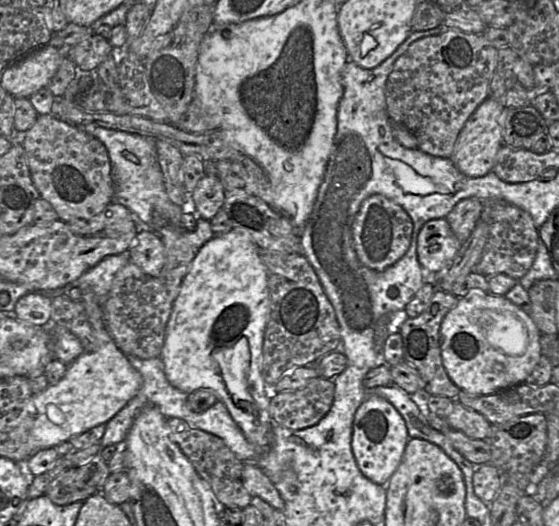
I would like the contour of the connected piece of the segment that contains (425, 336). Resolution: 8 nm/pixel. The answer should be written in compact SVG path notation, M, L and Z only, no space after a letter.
M436 290L425 311L418 317L407 317L399 330L403 338L404 361L413 366L425 382L422 397L439 395L455 400L460 393L460 388L452 382L444 368L440 335L443 319L457 304L458 300L458 297L449 292Z

